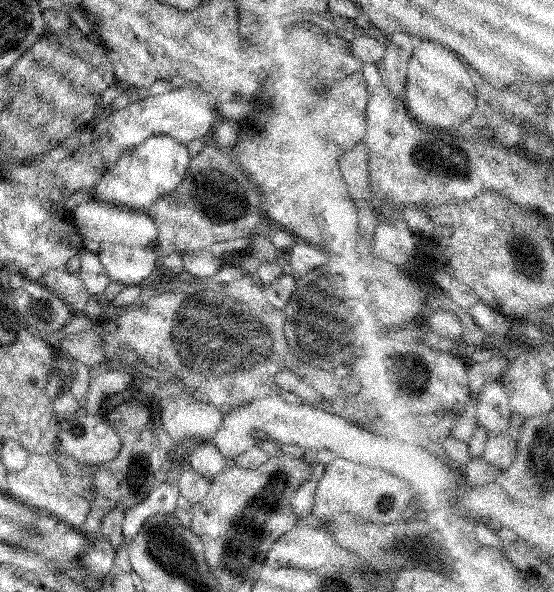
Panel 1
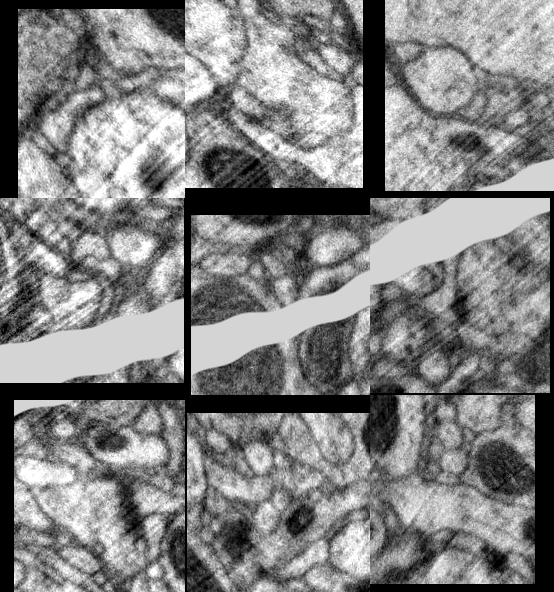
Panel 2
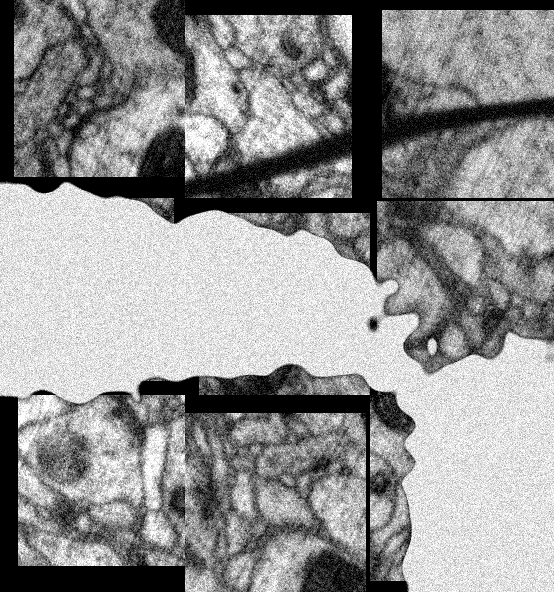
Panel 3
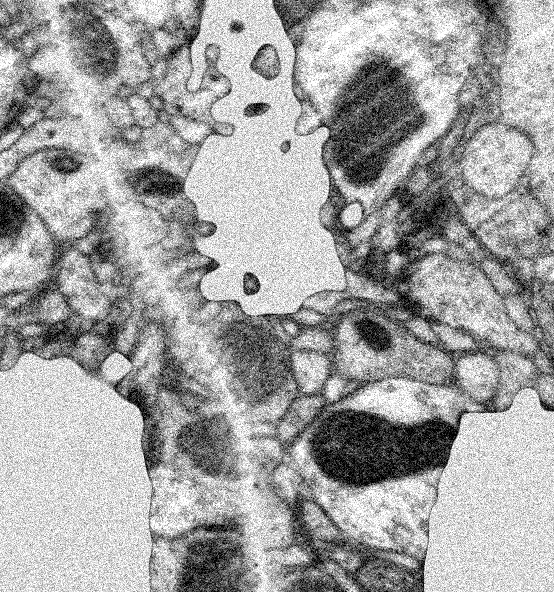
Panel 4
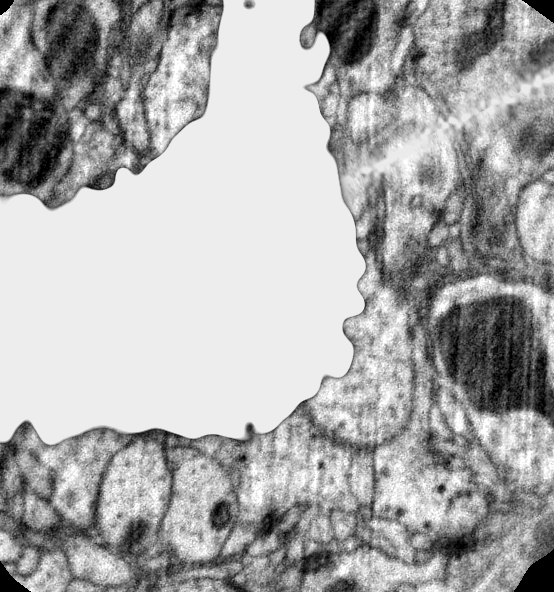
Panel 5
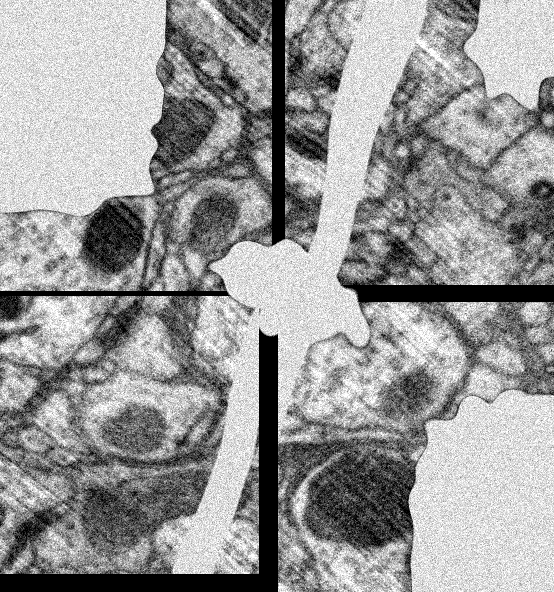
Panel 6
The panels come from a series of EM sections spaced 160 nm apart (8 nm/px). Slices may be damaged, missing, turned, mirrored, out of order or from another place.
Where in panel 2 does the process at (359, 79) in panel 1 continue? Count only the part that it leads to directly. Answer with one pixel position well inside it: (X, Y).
(318, 104)

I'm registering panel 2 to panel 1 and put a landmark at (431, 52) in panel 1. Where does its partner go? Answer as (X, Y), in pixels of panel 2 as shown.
(445, 59)

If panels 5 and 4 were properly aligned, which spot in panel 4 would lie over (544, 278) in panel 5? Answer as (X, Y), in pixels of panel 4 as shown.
(468, 125)

